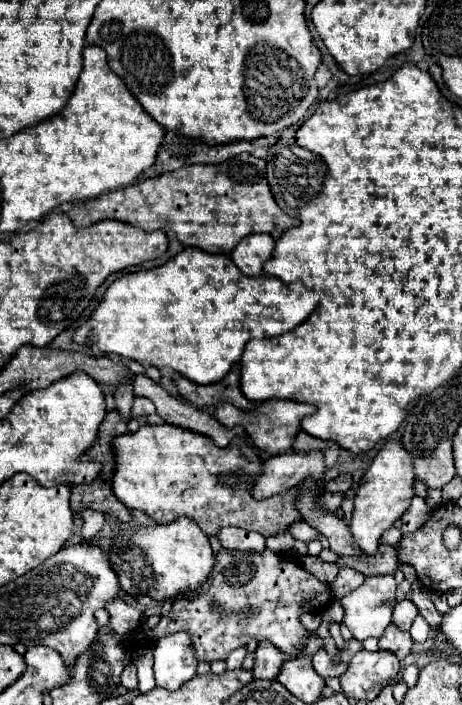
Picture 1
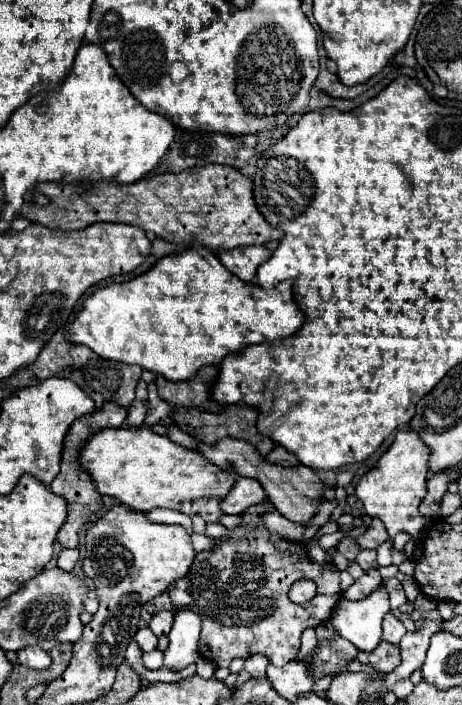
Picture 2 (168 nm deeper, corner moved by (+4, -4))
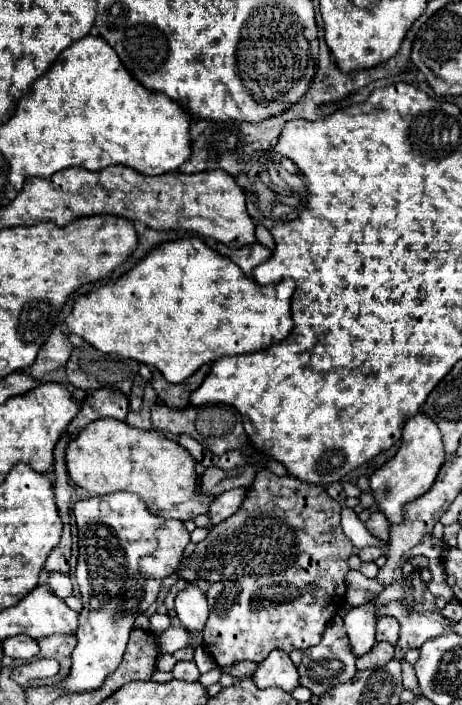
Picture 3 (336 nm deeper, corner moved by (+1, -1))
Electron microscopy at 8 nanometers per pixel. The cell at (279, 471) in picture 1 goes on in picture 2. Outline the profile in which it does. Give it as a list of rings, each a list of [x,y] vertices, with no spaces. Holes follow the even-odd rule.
[[[239,478],[233,490],[223,498],[221,510],[225,514],[243,514],[247,508],[255,504],[263,504],[267,500],[265,490],[261,488],[259,480],[253,478]]]

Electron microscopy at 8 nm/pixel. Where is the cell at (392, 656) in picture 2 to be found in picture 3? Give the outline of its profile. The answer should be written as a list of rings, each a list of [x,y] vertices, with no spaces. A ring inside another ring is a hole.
[[[376,643],[366,655],[356,659],[358,669],[378,669],[384,667],[394,657],[394,647],[390,643]]]

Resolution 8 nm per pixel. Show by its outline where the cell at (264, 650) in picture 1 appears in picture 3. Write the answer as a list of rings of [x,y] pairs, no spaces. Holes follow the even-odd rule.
[[[240,661],[236,665],[232,665],[232,669],[222,669],[222,673],[228,673],[232,677],[250,677],[256,669],[256,663],[252,661]]]

